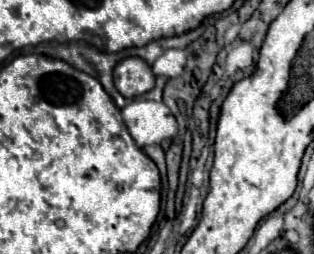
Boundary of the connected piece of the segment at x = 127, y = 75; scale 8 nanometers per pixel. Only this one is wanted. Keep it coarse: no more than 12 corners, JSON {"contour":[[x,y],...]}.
{"contour":[[140,57],[114,69],[114,85],[132,99],[154,87],[154,73]]}

